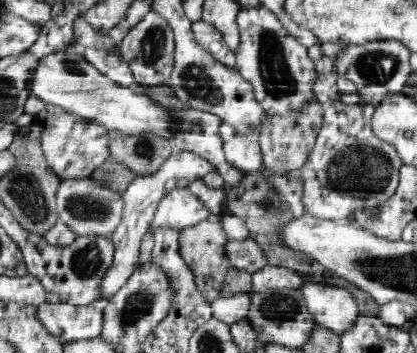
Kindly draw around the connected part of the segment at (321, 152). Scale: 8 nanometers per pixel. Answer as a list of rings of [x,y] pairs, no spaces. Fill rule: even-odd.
[[[343,93],[340,103],[323,107],[322,128],[318,133],[316,144],[313,146],[313,149],[305,160],[305,163],[297,170],[297,173],[300,174],[300,190],[302,191],[302,194],[300,195],[300,202],[303,206],[303,211],[309,215],[318,218],[339,219],[344,221],[345,217],[351,213],[353,208],[356,208],[357,206],[364,206],[365,204],[367,204],[367,206],[369,204],[376,204],[377,202],[383,201],[386,197],[395,193],[396,187],[398,186],[397,170],[398,167],[401,166],[400,159],[395,153],[393,147],[391,147],[388,143],[381,141],[381,139],[376,138],[375,134],[372,132],[372,115],[374,114],[375,108],[369,107],[364,103],[363,107],[361,107],[358,105],[359,101],[360,99],[356,93]]]

